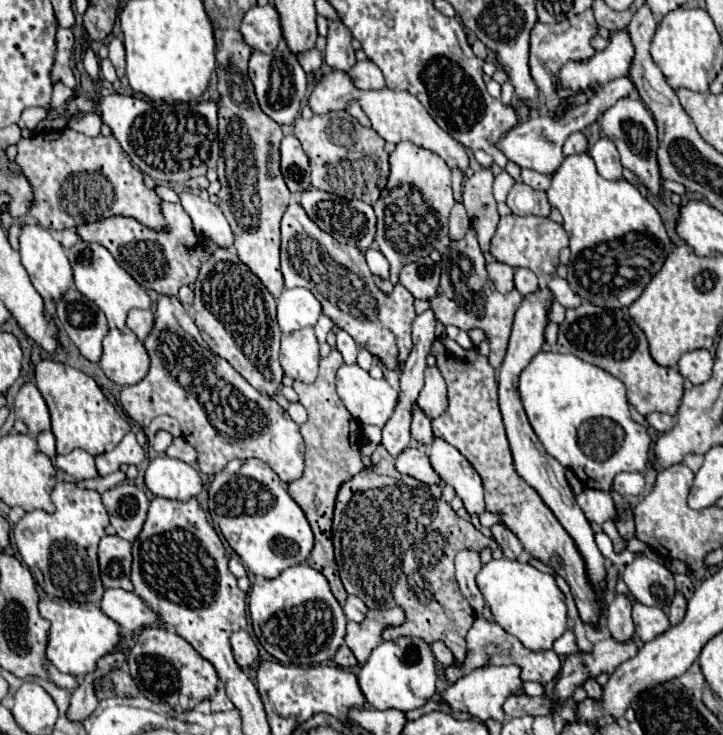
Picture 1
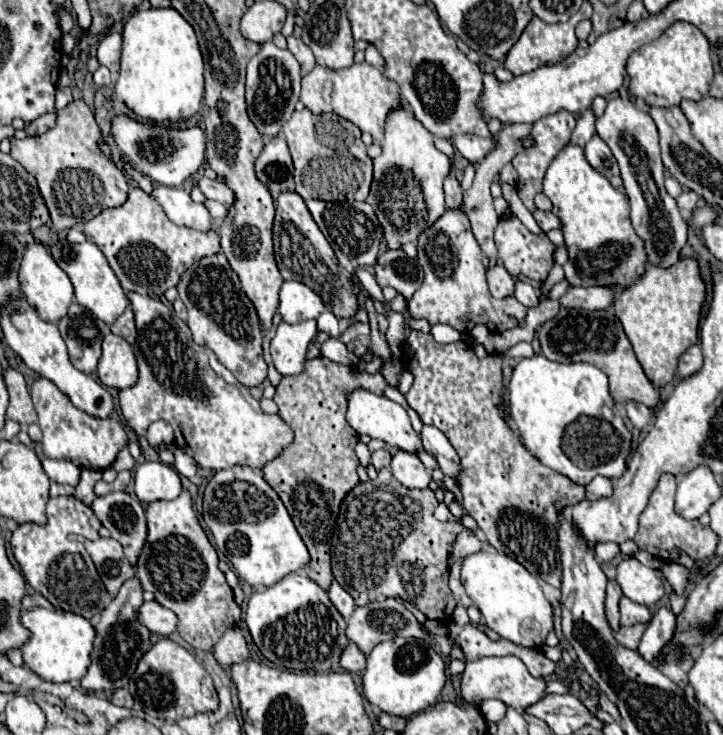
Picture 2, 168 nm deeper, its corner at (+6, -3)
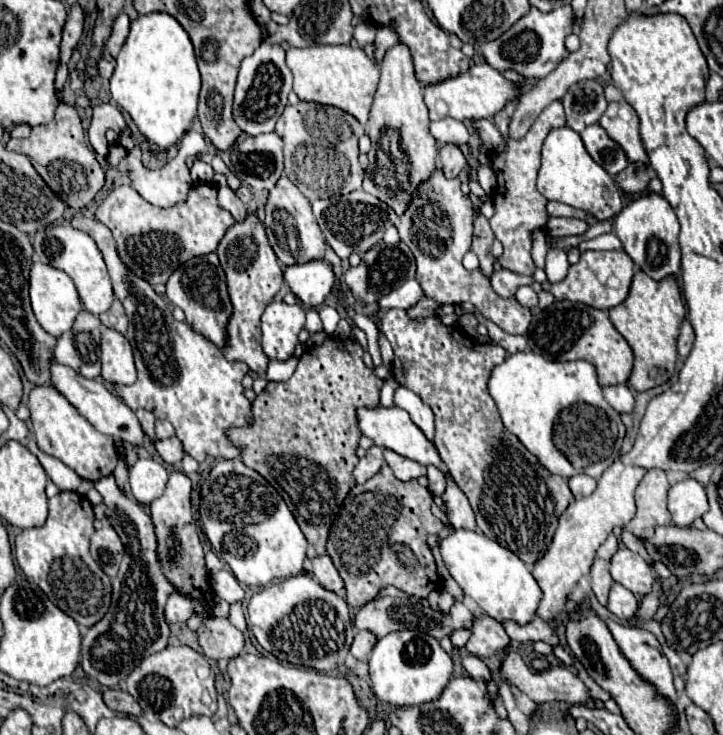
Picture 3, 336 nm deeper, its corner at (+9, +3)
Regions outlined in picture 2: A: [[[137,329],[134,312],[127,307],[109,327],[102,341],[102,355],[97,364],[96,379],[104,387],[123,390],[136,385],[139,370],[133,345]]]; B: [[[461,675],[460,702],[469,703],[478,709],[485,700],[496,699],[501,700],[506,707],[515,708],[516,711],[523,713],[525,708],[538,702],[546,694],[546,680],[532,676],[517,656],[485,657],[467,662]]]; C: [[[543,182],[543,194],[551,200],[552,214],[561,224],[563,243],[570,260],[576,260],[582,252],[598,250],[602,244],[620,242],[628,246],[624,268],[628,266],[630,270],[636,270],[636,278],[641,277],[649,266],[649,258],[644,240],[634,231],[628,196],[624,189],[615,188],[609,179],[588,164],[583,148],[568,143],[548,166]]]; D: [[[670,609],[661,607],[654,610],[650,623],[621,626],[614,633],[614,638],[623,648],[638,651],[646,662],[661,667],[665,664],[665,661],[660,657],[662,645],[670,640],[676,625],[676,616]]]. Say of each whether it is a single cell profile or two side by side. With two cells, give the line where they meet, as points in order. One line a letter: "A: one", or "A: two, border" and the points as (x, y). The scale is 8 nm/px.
A: two, border (109, 331), (121, 335), (132, 345)
B: one
C: one
D: two, border (648, 623), (641, 635), (637, 650)

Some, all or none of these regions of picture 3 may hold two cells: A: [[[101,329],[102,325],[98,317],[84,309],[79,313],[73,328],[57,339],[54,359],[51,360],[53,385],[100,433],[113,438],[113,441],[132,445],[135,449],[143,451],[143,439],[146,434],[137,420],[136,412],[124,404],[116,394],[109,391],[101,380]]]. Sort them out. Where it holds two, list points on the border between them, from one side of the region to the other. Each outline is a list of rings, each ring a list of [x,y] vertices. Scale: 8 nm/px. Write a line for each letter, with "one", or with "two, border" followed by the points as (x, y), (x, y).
A: two, border (54, 358), (60, 364), (71, 367), (89, 379), (97, 378), (100, 380)

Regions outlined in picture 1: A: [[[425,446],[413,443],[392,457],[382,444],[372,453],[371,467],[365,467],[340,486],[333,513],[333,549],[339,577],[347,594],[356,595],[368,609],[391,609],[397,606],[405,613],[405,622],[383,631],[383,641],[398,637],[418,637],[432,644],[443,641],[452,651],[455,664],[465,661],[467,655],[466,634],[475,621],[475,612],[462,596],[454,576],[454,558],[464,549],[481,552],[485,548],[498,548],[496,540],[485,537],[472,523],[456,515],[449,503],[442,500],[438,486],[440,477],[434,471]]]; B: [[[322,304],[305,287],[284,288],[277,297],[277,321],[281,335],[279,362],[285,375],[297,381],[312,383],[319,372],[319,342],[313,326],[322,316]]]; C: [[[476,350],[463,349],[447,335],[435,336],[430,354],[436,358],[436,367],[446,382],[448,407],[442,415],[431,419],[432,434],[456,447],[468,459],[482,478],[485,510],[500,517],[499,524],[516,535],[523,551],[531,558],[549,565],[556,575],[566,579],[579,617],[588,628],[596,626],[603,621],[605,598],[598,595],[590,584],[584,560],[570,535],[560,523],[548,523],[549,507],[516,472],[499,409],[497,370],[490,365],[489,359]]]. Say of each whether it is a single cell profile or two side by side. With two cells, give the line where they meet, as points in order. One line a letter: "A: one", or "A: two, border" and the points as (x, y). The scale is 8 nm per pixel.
A: two, border (395, 457), (394, 466), (399, 472), (408, 474), (426, 484), (437, 484)
B: two, border (312, 326), (303, 326), (283, 334)
C: one

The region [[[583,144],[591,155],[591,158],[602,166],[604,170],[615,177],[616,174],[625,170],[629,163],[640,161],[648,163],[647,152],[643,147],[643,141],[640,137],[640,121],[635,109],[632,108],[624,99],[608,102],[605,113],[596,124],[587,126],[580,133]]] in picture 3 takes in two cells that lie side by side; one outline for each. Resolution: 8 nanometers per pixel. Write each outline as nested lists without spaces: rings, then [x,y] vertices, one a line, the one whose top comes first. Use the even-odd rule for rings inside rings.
[[[624,99],[608,102],[605,113],[598,124],[605,128],[609,137],[622,146],[630,163],[648,163],[647,152],[640,137],[640,121],[635,109]]]
[[[591,124],[580,133],[583,144],[591,155],[591,158],[602,166],[604,170],[615,177],[616,174],[625,170],[629,166],[630,160],[627,159],[622,146],[602,128],[600,124]]]

